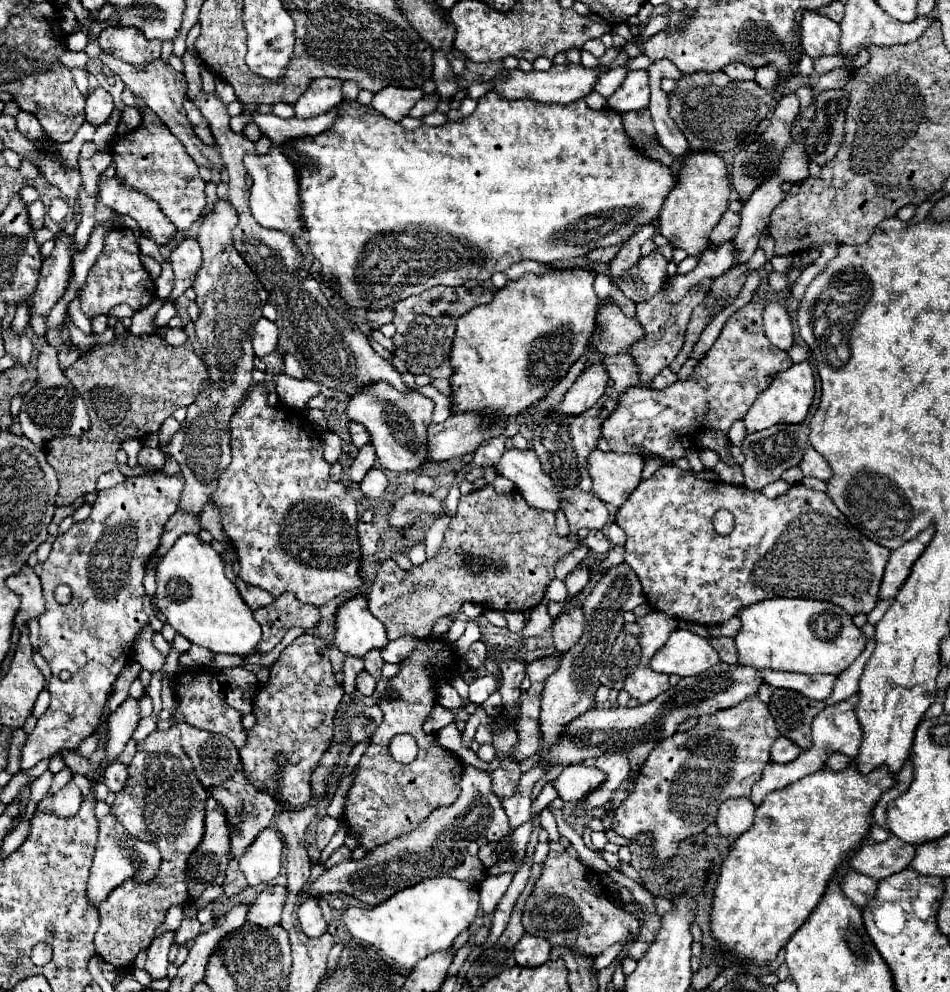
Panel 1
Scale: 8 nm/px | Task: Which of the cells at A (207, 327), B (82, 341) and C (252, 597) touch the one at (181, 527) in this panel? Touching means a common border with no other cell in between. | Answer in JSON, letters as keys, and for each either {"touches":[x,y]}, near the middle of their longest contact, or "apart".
{"A":{"touches":[187,511]},"B":"apart","C":"apart"}

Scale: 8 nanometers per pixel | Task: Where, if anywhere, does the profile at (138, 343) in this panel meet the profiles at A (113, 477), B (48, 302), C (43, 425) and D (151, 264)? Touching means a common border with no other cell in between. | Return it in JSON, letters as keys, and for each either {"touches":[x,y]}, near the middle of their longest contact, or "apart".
{"A":{"touches":[100,475]},"B":"apart","C":{"touches":[84,405]},"D":"apart"}

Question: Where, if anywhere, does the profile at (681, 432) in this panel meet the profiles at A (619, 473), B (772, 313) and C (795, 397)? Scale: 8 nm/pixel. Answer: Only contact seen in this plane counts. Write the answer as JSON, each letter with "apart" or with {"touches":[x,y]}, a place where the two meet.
{"A":{"touches":[626,452]},"B":{"touches":[766,334]},"C":{"touches":[766,388]}}

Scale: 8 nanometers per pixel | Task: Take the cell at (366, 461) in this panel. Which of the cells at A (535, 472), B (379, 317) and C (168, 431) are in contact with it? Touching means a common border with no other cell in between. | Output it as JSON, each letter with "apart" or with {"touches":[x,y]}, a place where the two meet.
{"A":"apart","B":"apart","C":"apart"}

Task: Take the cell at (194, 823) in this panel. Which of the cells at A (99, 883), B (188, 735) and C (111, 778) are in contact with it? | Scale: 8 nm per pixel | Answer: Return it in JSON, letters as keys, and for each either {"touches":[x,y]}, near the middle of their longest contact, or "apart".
{"A":{"touches":[136,839]},"B":{"touches":[189,758]},"C":{"touches":[126,780]}}

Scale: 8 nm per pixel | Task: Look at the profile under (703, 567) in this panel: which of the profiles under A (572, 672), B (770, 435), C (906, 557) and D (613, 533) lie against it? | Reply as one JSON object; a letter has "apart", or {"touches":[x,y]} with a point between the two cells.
{"A":{"touches":[638,579]},"B":{"touches":[750,488]},"C":{"touches":[883,575]},"D":{"touches":[622,529]}}

